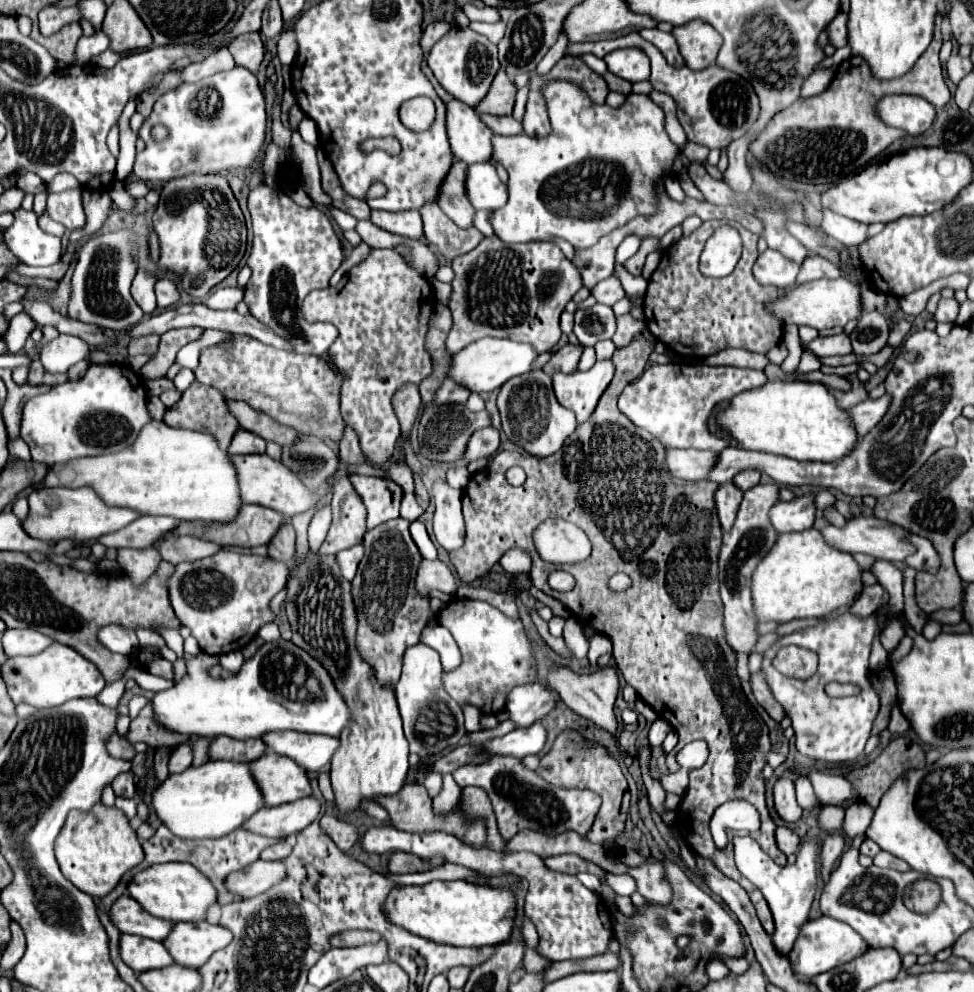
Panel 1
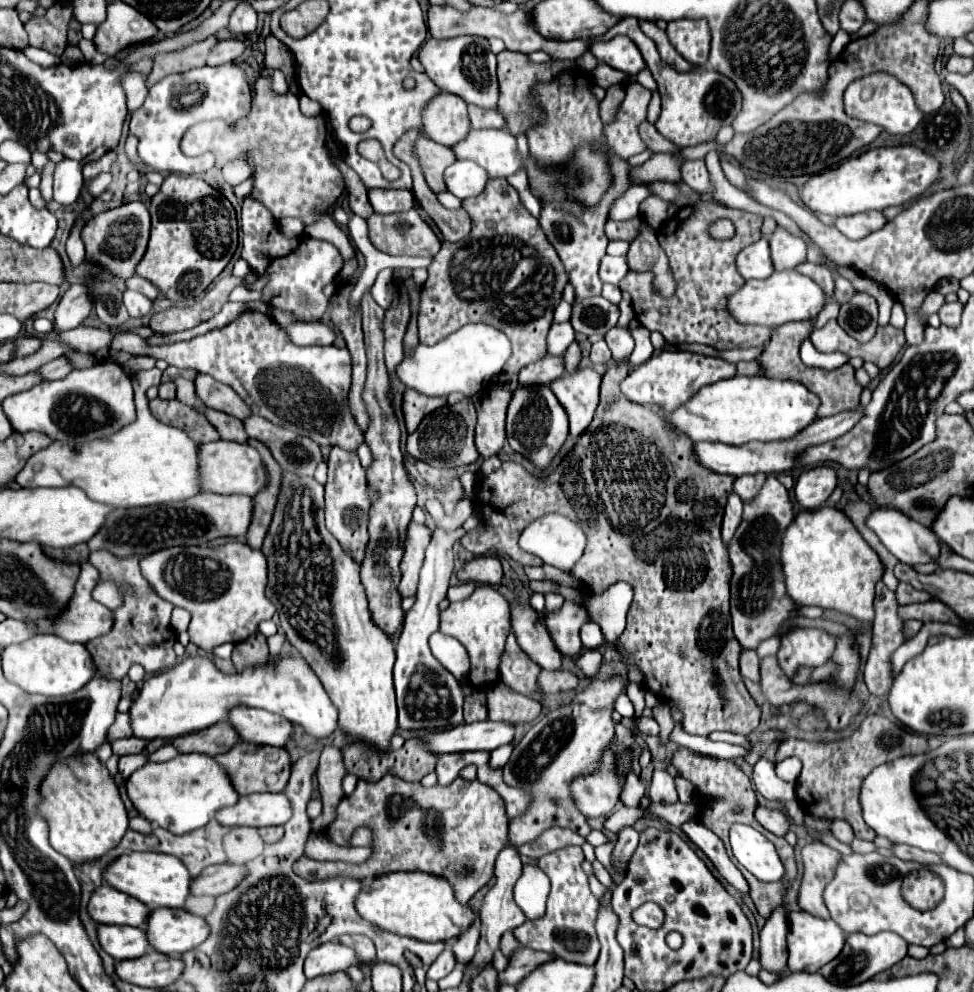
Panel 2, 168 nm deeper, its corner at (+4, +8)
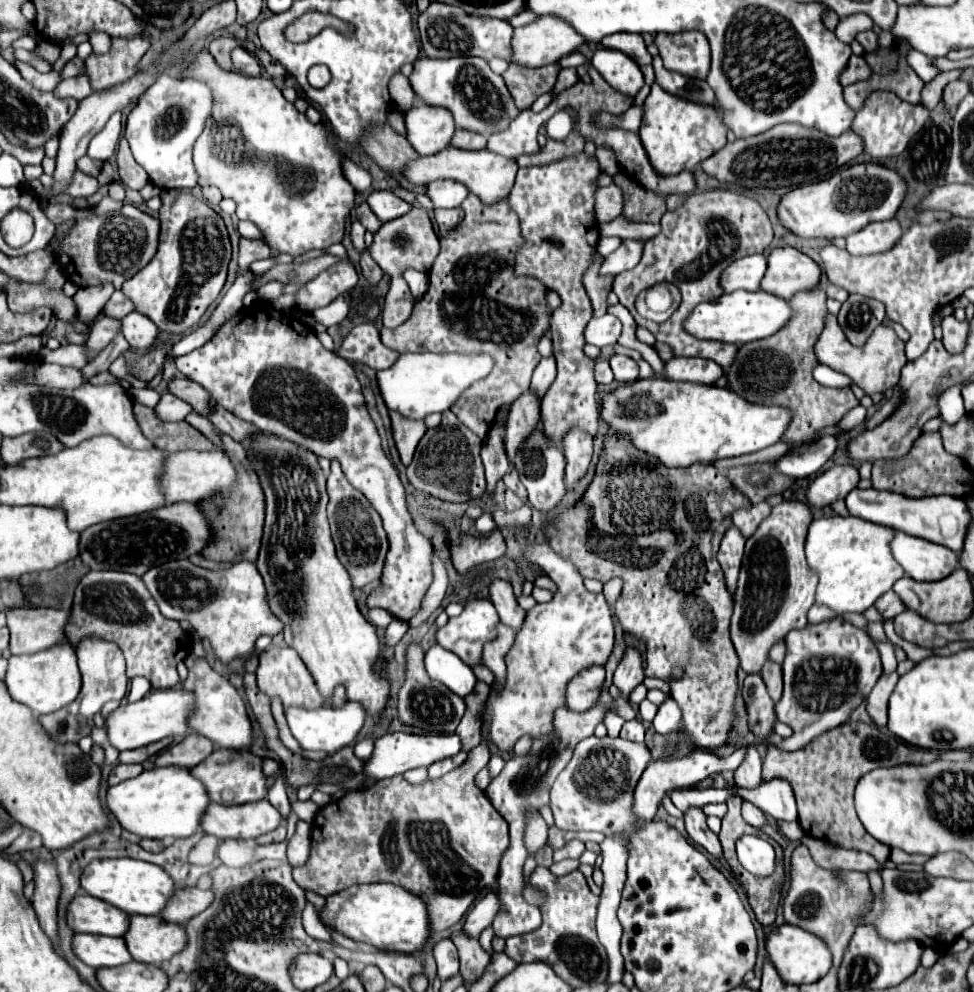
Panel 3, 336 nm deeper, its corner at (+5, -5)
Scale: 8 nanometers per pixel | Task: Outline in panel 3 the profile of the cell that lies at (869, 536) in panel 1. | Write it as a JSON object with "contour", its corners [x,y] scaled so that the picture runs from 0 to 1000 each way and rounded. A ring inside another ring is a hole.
{"contour":[[[924,535],[918,537],[918,543],[914,545],[914,553],[922,570],[928,574],[928,578],[940,586],[965,586],[984,572],[984,561],[975,553],[969,553],[967,549],[957,549],[955,545],[949,545],[945,541],[936,541]]]}

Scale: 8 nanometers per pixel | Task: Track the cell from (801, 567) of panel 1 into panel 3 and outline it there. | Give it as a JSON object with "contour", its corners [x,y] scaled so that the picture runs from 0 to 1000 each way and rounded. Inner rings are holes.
{"contour":[[[844,521],[836,523],[828,541],[830,572],[840,580],[838,608],[854,614],[860,622],[869,618],[887,618],[899,608],[899,604],[916,594],[916,590],[928,580],[918,566],[912,545],[916,533],[895,529],[881,521]]]}

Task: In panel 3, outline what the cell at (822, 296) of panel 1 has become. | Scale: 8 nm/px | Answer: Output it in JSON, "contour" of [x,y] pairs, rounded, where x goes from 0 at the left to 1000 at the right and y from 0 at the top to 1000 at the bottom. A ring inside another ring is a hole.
{"contour":[[[756,293],[739,299],[737,303],[727,303],[719,305],[713,316],[708,316],[706,326],[702,328],[706,336],[719,342],[733,342],[733,344],[743,344],[743,346],[756,346],[764,348],[770,344],[786,342],[795,336],[799,336],[807,326],[815,320],[815,311],[811,305],[803,299],[797,299],[786,293]]]}

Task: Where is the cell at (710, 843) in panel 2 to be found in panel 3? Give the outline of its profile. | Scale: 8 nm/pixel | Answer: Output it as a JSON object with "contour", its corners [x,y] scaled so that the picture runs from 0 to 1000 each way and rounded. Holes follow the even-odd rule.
{"contour":[[[708,816],[702,822],[702,830],[704,830],[704,838],[706,844],[717,850],[719,854],[723,854],[731,864],[739,866],[741,864],[741,854],[739,848],[735,844],[735,840],[731,840],[725,832],[725,822],[721,820],[721,816]]]}

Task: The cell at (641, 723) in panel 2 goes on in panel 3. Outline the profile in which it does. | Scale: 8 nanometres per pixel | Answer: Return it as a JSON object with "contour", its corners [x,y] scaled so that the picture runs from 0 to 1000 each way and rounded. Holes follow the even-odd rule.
{"contour":[[[649,725],[649,727],[643,727],[639,737],[637,737],[637,743],[639,745],[645,745],[645,747],[661,747],[661,731],[659,727],[655,725]]]}

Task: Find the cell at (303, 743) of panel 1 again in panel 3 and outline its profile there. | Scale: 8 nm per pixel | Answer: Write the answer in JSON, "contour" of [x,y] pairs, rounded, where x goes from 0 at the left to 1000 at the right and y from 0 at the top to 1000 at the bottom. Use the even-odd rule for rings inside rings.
{"contour":[[[195,659],[190,669],[193,673],[193,684],[189,686],[191,695],[197,695],[201,699],[201,723],[197,723],[197,735],[209,743],[214,743],[222,753],[226,755],[240,755],[240,757],[255,757],[263,743],[259,737],[257,723],[253,719],[253,711],[244,697],[209,664],[202,663]]]}

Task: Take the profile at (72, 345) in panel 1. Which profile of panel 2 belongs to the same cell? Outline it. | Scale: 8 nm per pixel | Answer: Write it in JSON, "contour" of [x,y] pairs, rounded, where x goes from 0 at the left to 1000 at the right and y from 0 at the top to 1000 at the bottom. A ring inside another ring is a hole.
{"contour":[[[75,286],[59,306],[56,335],[79,331],[93,317],[95,302],[91,302],[91,290],[87,286]]]}

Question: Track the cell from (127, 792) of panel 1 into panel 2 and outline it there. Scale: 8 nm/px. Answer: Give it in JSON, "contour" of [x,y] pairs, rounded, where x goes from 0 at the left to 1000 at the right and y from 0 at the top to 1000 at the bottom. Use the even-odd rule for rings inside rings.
{"contour":[[[132,760],[132,762],[124,762],[122,764],[122,780],[126,784],[132,784],[132,780],[137,780],[141,774],[145,774],[151,768],[149,760]]]}

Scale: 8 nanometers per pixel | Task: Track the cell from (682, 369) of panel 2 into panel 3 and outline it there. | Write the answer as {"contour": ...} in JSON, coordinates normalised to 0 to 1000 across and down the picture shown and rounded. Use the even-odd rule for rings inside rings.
{"contour":[[[692,360],[682,368],[680,382],[686,384],[708,384],[719,388],[733,388],[743,374],[733,364],[721,364],[717,360]]]}

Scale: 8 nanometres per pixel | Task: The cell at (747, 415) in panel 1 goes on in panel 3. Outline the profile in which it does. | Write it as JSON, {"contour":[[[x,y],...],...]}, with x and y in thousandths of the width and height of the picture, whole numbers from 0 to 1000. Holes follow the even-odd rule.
{"contour":[[[678,380],[669,382],[655,382],[649,388],[641,388],[630,392],[620,400],[618,422],[624,430],[632,436],[645,436],[651,443],[655,453],[663,457],[671,457],[682,469],[686,471],[706,471],[715,465],[737,465],[745,461],[760,461],[768,457],[776,457],[786,453],[803,443],[807,436],[815,416],[809,410],[799,408],[778,408],[770,406],[752,392],[741,392],[735,388],[715,388],[715,386],[700,386],[700,384],[682,384]]]}

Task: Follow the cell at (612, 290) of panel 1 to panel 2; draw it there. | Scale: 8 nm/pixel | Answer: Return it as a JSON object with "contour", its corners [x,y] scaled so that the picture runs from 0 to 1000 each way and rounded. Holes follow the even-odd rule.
{"contour":[[[621,256],[621,258],[617,260],[615,278],[617,278],[617,282],[623,284],[623,286],[636,286],[644,272],[646,272],[646,268],[644,268],[644,258],[625,258],[625,256]]]}

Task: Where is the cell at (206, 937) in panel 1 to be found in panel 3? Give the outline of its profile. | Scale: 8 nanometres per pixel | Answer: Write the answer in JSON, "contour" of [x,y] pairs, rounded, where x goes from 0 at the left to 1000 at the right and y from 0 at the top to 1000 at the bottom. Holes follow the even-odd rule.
{"contour":[[[133,924],[133,936],[127,943],[138,969],[164,973],[193,955],[193,941],[187,932],[172,930],[166,924]]]}

